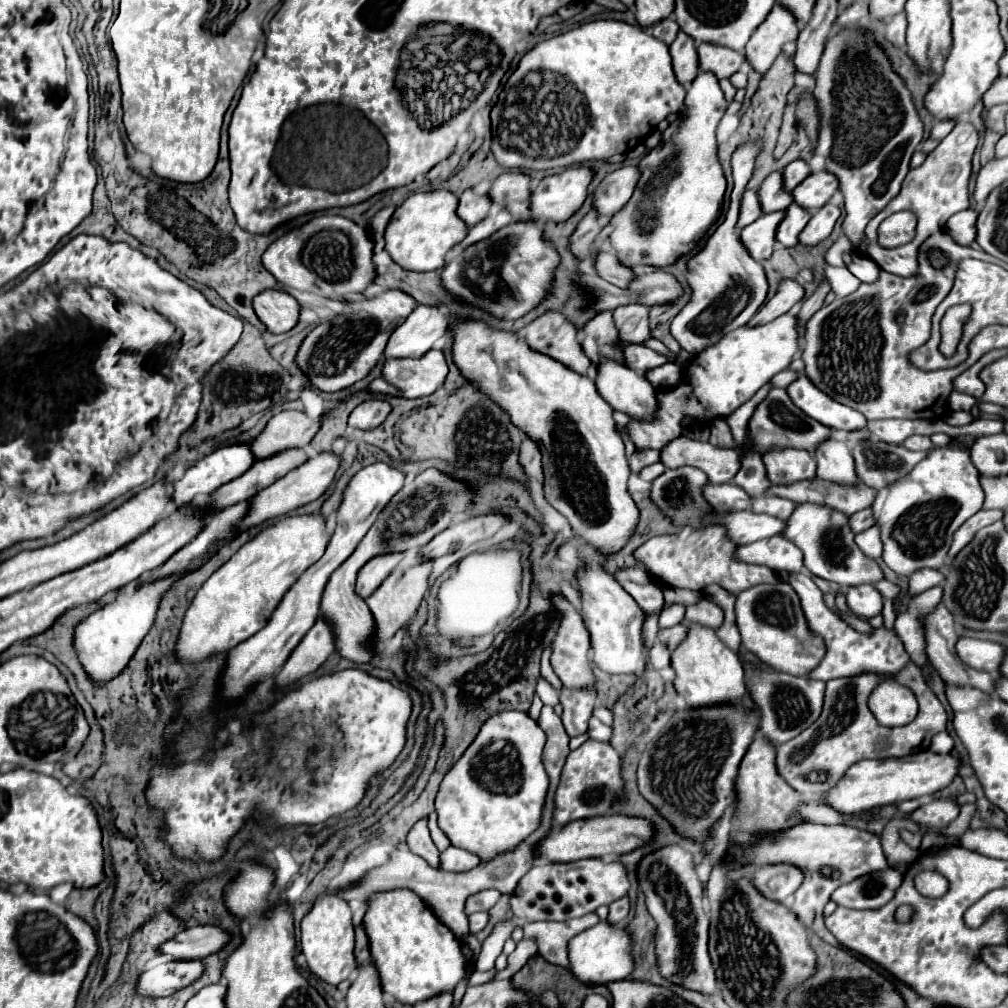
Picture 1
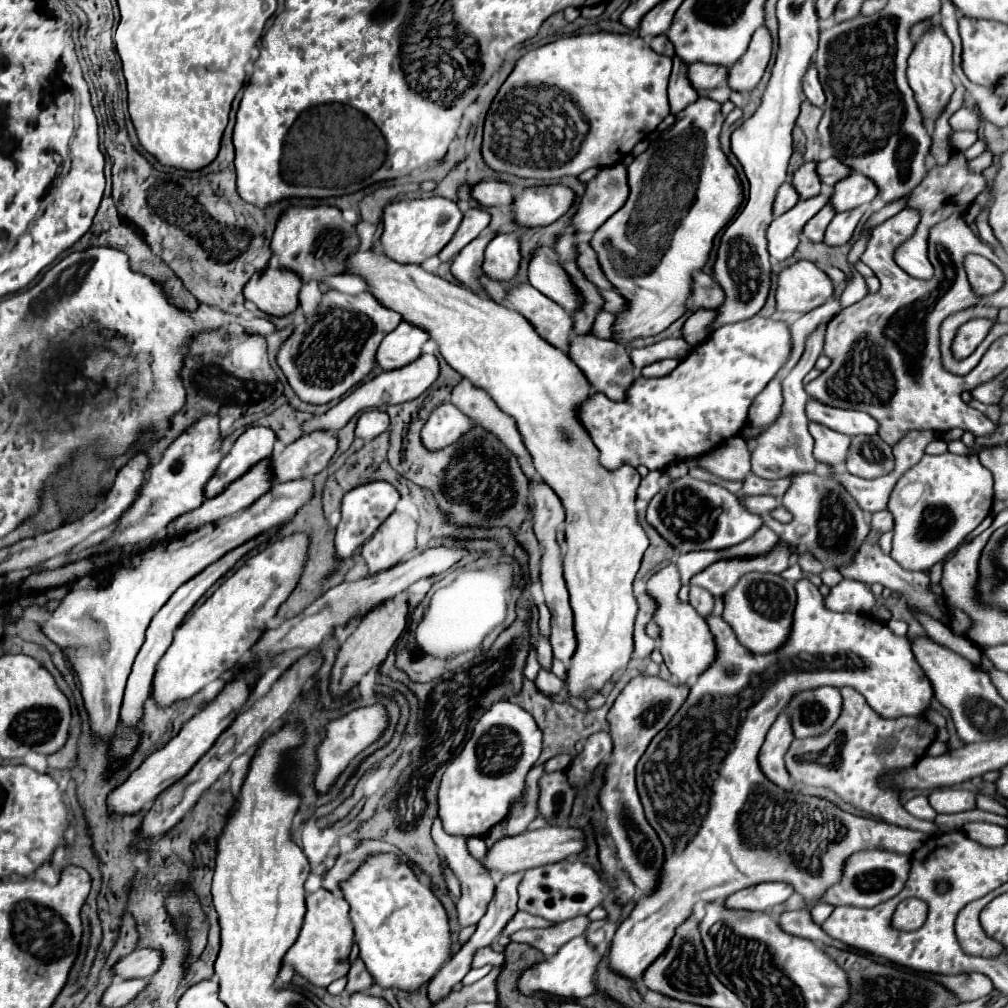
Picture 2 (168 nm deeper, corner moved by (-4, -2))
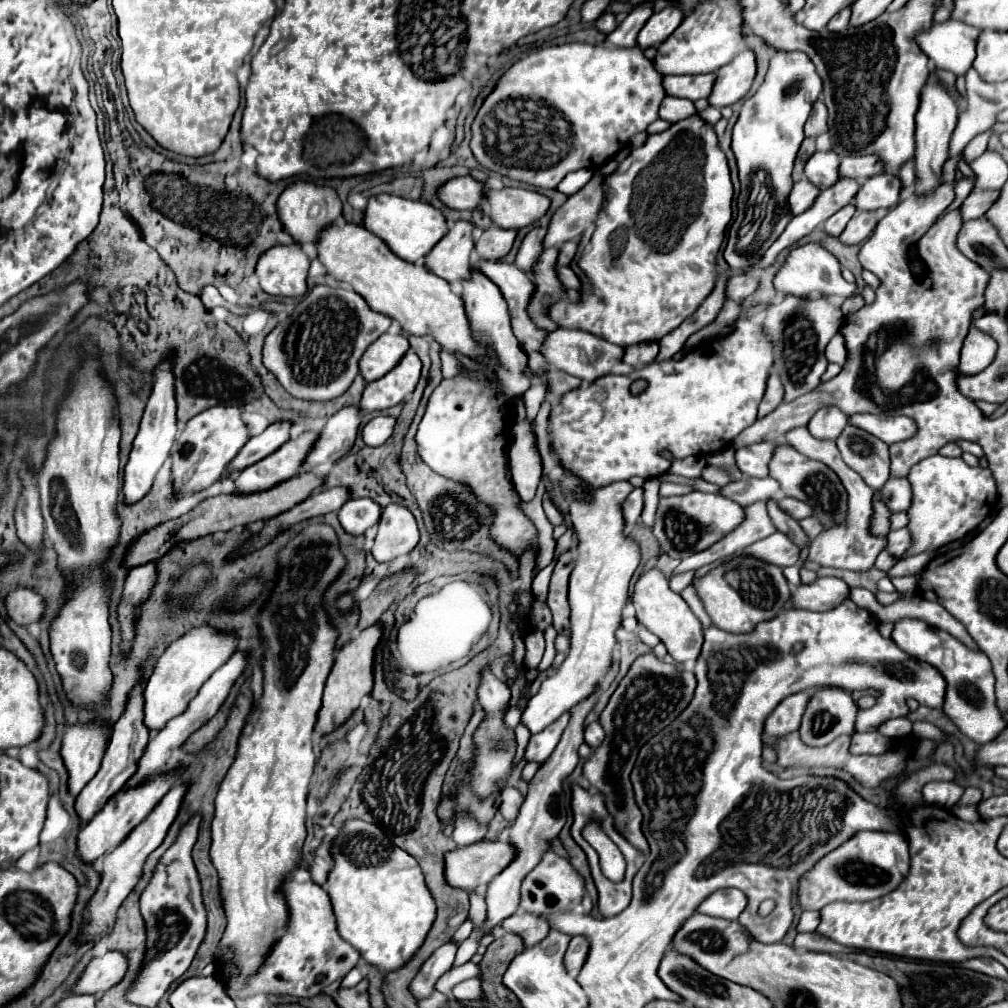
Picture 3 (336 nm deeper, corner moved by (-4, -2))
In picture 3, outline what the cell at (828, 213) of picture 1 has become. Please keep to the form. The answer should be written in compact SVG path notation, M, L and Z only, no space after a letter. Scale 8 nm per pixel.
M856 212L852 216L852 220L846 224L844 232L838 236L838 240L842 244L860 244L862 240L866 240L872 234L874 226L876 226L876 222L870 212Z

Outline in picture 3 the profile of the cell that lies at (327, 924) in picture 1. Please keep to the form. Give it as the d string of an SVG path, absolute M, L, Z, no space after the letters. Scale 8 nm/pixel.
M288 880L284 884L284 894L286 894L288 912L290 912L288 926L284 928L274 950L266 958L262 972L254 974L246 982L242 982L238 976L226 982L226 992L234 1000L248 998L260 992L312 998L320 994L322 988L330 986L336 978L346 976L360 958L360 954L338 934L330 896L322 886L314 882L298 884L296 880Z

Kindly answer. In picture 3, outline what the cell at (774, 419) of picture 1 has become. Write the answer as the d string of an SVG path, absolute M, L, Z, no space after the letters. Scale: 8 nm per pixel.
M776 370L770 372L770 378L768 378L768 388L766 388L766 394L760 402L760 408L758 408L758 418L770 414L772 410L776 410L782 401L784 400L784 386L776 374Z

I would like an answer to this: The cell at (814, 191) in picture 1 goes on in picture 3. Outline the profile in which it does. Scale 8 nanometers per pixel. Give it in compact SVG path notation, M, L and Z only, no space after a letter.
M876 174L868 178L856 192L852 204L856 210L878 210L896 206L900 200L900 178L892 174Z

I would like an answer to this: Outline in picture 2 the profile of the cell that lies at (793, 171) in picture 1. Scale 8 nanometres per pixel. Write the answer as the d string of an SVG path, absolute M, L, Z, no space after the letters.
M828 158L824 162L818 162L818 176L828 190L832 190L832 186L836 186L842 178L850 174L852 174L850 166L838 162L838 158Z

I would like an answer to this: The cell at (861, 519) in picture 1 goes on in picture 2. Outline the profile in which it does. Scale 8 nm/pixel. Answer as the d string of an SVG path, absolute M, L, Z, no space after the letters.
M882 510L882 512L876 512L872 514L872 520L870 520L870 526L878 532L888 532L894 528L892 524L892 518L890 518L890 512L888 510Z

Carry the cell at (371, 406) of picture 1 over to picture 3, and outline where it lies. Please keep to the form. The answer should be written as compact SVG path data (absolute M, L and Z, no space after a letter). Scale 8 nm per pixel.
M376 416L362 428L362 440L368 446L380 446L386 438L390 438L394 424L396 420L392 416Z

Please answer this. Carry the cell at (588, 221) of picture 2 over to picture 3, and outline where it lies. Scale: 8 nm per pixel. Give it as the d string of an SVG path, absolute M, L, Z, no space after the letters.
M594 174L592 180L572 194L552 216L544 246L560 246L568 240L578 240L586 226L596 218L604 204L604 176Z

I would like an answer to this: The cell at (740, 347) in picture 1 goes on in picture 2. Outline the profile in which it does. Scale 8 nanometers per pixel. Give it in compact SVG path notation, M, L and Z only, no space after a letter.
M754 316L754 318L748 318L748 320L742 320L742 322L734 322L730 326L720 326L718 330L714 330L710 334L708 340L704 340L702 344L698 344L670 374L666 376L660 376L660 378L644 378L644 376L638 376L630 390L626 392L626 398L622 402L612 402L610 398L606 398L606 394L592 394L586 402L582 402L578 406L578 420L582 422L582 426L586 428L586 432L590 434L592 442L596 444L596 448L600 450L600 464L606 468L606 470L618 470L620 466L624 464L630 464L634 468L638 466L646 466L648 470L664 470L668 464L672 462L684 462L684 460L690 460L690 458L698 458L698 456L704 456L708 454L710 450L718 448L724 440L736 436L748 422L748 408L752 404L752 400L768 386L768 382L776 376L776 372L782 368L782 364L786 362L790 354L790 328L788 324L784 322L776 322L772 318L762 318L762 316Z

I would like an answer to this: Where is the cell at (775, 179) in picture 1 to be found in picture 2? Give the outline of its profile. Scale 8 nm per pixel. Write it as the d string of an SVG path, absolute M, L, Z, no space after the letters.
M816 162L802 164L792 176L792 184L798 190L800 200L820 194L820 180L818 180L818 172L816 172Z

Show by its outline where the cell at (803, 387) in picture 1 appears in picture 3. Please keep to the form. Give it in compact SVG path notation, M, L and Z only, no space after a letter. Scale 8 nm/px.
M854 414L848 416L848 422L868 434L880 438L886 444L902 442L914 434L914 422L906 416L874 416L874 414Z

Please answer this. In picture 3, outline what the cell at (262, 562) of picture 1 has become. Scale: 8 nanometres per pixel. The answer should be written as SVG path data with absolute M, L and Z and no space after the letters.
M202 624L196 628L190 628L186 634L182 634L178 640L174 640L164 654L156 660L154 672L146 682L144 690L144 716L146 716L146 726L150 730L162 728L170 718L182 714L190 700L198 694L202 684L220 668L228 662L228 658L236 652L238 646L238 630L220 630L210 624Z

